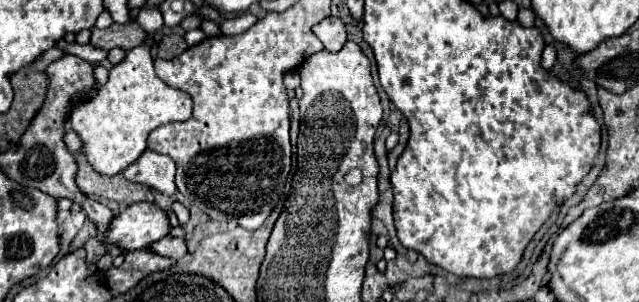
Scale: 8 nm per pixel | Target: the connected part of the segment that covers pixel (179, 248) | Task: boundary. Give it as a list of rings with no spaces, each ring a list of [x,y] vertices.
[[[172,236],[160,238],[160,242],[154,242],[150,248],[152,248],[152,252],[172,258],[172,260],[180,260],[188,252],[184,238],[172,238]]]

